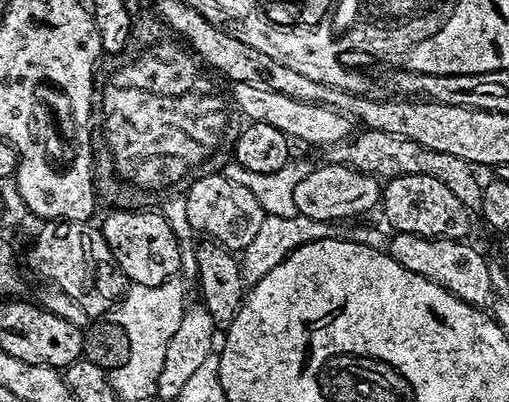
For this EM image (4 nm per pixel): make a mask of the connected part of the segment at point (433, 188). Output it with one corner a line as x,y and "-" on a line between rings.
405,174
388,179
381,188
382,208
384,218
392,224
395,232
461,240
471,228
469,211
449,190
449,186
423,174

